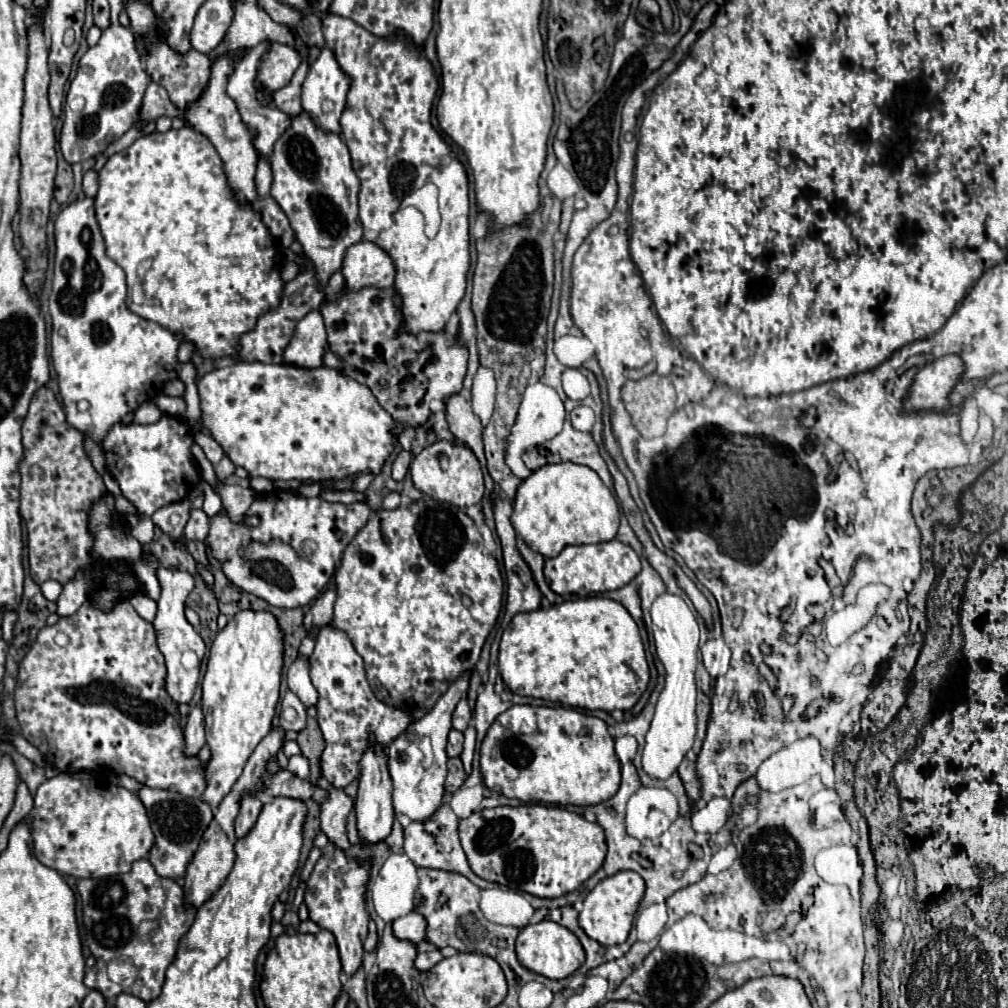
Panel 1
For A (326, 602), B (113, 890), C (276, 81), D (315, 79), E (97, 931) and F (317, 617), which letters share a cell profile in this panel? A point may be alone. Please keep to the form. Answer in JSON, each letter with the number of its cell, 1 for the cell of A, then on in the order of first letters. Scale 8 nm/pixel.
{"A":1,"B":2,"C":3,"D":4,"E":2,"F":1}

